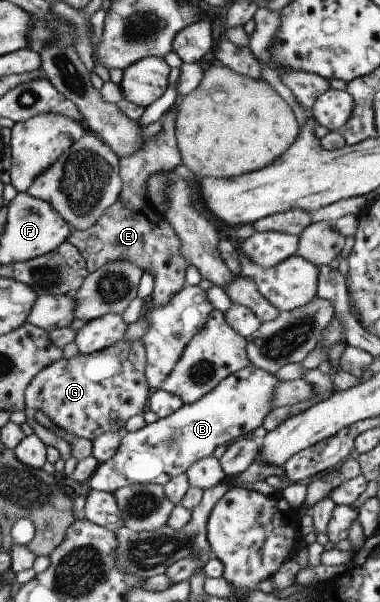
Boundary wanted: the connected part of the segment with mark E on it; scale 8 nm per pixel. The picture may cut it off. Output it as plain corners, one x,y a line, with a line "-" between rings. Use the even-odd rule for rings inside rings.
179,106
170,108
160,119
163,131
148,139
147,145
135,152
135,155
122,159
120,173
124,188
118,202
108,208
94,226
85,231
74,229
67,238
67,241
76,246
87,260
90,273
101,269
106,263
122,259
134,261
146,272
150,272
155,277
152,292
154,306
168,304
186,286
186,270
191,265
183,255
182,241
176,229
170,224
167,216
161,213
145,195
150,176
164,170
174,170
183,164
183,156
177,140
178,111

